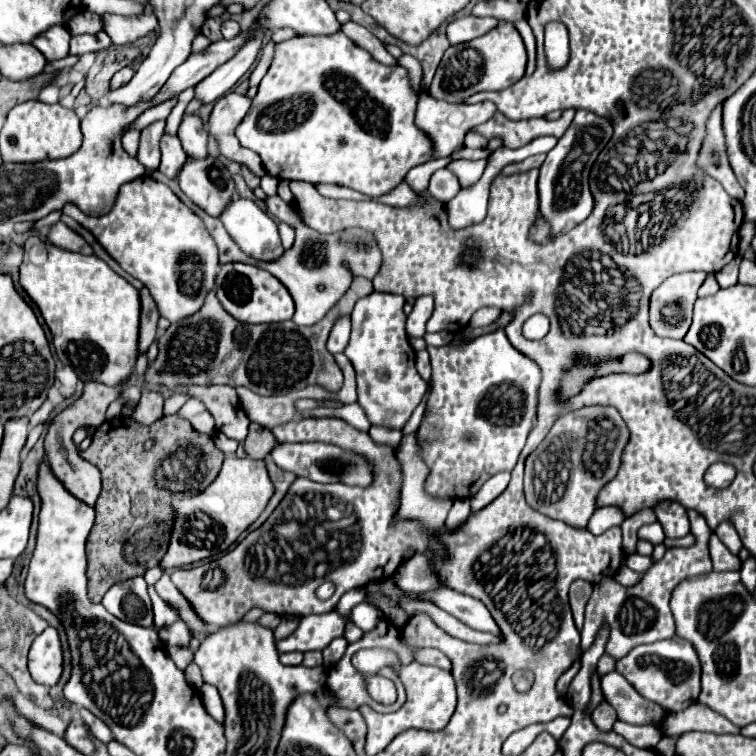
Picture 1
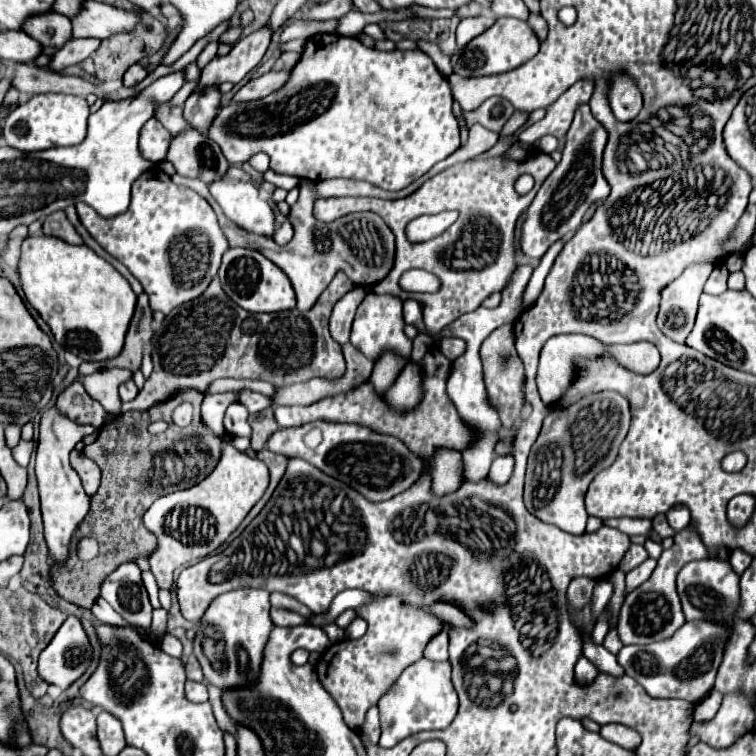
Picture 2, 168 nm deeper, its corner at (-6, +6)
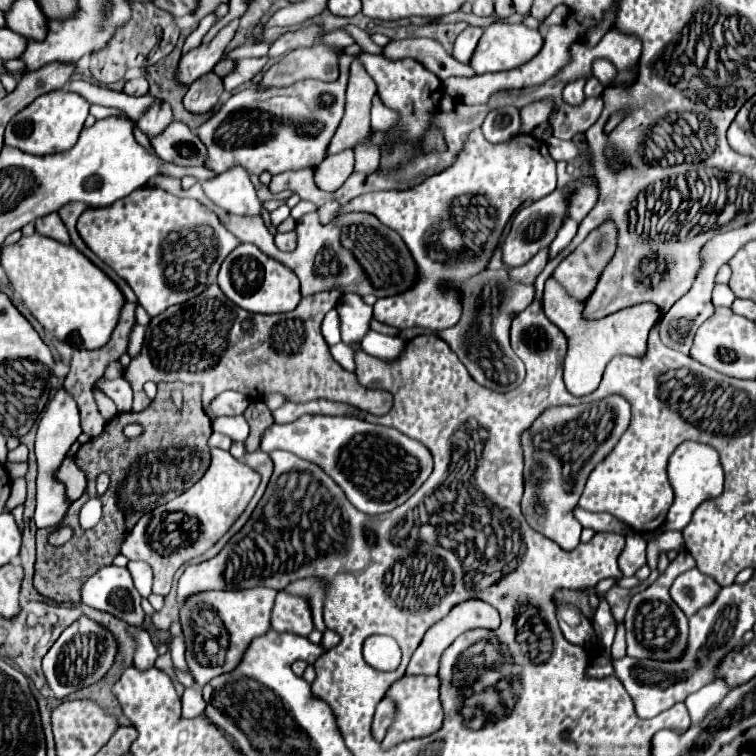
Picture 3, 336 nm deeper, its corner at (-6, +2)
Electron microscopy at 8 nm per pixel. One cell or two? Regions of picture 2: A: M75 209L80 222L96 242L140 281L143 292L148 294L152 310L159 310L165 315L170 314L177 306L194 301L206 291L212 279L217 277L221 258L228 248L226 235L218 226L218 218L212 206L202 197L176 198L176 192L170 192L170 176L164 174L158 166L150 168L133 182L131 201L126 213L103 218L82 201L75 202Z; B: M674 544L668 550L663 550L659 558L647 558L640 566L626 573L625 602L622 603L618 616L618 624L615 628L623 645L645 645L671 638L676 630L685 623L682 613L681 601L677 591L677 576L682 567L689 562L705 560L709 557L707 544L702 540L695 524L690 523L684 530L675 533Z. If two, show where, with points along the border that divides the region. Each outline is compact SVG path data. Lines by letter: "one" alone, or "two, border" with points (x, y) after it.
A: one
B: two, border (657, 559), (653, 572), (634, 589), (625, 594)

